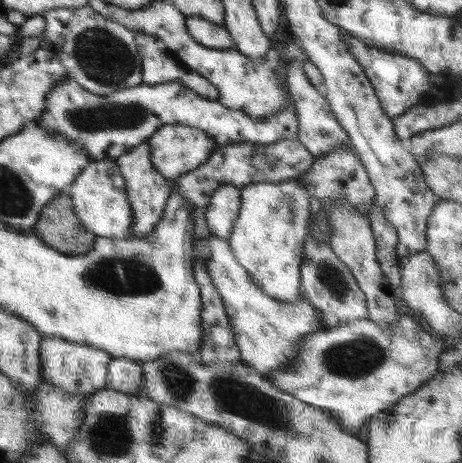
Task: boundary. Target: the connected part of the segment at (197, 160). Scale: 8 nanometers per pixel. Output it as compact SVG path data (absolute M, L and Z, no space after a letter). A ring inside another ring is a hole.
M180 123L167 124L156 129L148 139L150 145L150 161L169 181L180 177L184 173L198 168L204 161L210 158L210 154L217 149L216 141L212 135L199 128L182 125Z

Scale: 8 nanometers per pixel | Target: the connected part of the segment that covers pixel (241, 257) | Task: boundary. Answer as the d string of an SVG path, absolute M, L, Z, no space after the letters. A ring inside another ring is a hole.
M300 176L278 182L248 183L240 188L240 194L240 212L227 238L236 260L270 297L294 301L303 292L300 266L308 235L310 206L315 200Z

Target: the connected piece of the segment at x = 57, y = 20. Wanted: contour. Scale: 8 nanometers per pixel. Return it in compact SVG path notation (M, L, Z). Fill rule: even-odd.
M85 4L80 8L55 8L48 9L42 14L46 20L44 29L43 45L50 49L53 54L63 63L70 73L70 78L76 80L84 90L92 94L114 94L124 88L133 87L142 83L142 66L135 43L135 32L124 25L92 10Z

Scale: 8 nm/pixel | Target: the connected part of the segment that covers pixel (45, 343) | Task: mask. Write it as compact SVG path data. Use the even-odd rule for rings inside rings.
M44 337L40 346L41 379L68 391L68 393L95 393L104 389L108 364L112 356L108 351L84 343L75 343L60 337Z

